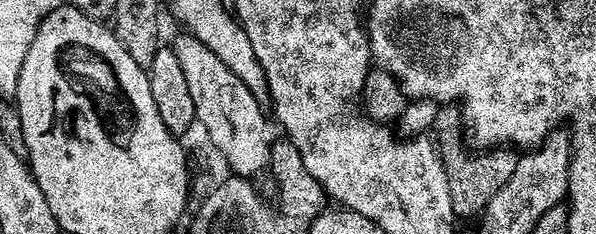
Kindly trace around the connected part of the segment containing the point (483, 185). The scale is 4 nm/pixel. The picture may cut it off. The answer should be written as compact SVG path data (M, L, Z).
M447 103L439 108L430 132L433 134L441 163L445 167L445 175L449 179L449 199L453 199L453 211L456 218L471 217L474 213L475 216L482 214L489 199L493 199L493 195L497 195L497 191L501 191L501 187L509 183L513 170L517 168L520 154L511 147L472 151L465 140L461 110L455 103Z

